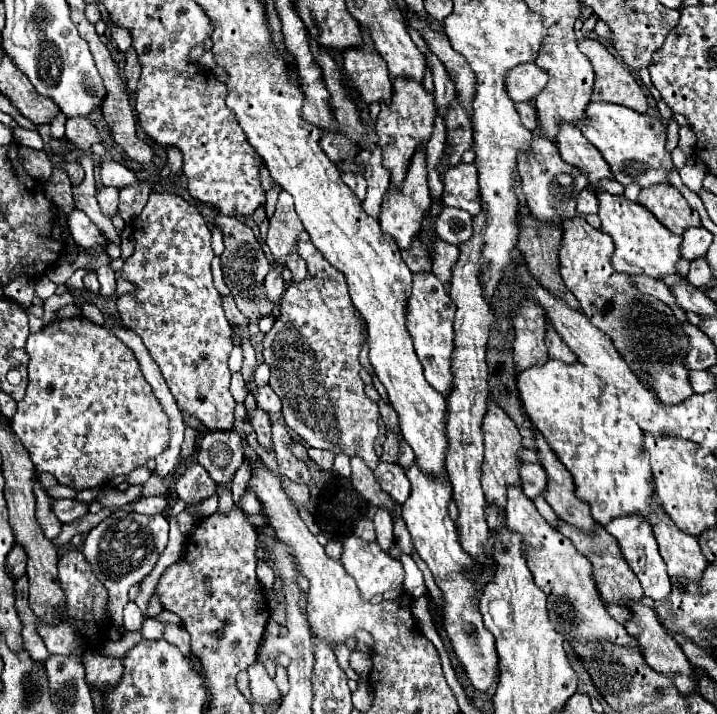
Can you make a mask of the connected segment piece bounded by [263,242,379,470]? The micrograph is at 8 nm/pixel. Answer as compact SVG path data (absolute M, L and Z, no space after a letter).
M299 242L297 252L307 262L309 274L303 282L293 282L287 286L279 304L279 316L263 338L263 362L271 368L269 384L283 402L281 414L285 424L297 436L301 436L307 446L331 450L333 454L347 454L349 458L359 456L369 466L369 470L375 470L379 458L373 450L373 444L379 432L379 410L377 404L365 394L363 380L359 376L359 350L363 342L361 320L355 316L343 272L331 266L323 254L319 254L313 242Z

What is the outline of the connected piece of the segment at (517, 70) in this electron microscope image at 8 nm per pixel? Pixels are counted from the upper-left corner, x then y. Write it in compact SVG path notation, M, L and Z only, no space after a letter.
M519 64L507 70L507 94L513 102L533 100L547 84L547 74L535 64Z

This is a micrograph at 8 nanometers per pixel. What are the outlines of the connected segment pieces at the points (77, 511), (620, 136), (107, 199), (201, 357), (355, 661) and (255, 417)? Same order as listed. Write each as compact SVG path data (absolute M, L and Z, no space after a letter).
M53 500L51 510L61 520L61 524L69 524L87 514L87 504L77 500Z
M591 102L585 110L585 120L577 122L583 136L601 152L611 174L623 186L639 184L641 188L667 182L667 172L673 168L671 154L665 150L665 128L659 118L639 114L631 108L607 102Z
M101 186L97 190L97 202L99 202L101 212L107 218L111 218L117 212L117 206L119 206L119 190L113 188L113 186Z
M151 192L147 206L133 220L131 236L135 250L125 260L121 278L131 282L135 290L117 300L123 324L143 340L181 410L197 416L209 430L231 430L235 400L229 392L231 372L227 368L227 358L233 350L233 330L223 314L221 294L215 290L211 278L209 264L215 256L211 248L211 230L199 210L181 196L171 192Z
M351 652L349 666L351 666L359 676L365 676L365 674L371 672L371 656L365 654L365 652Z
M255 410L247 416L247 422L253 426L259 444L265 446L267 450L271 450L271 420L269 420L269 414L263 412L263 410Z

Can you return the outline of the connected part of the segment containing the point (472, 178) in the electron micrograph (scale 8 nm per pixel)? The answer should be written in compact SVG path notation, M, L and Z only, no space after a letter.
M473 164L451 166L443 176L443 204L461 208L475 216L479 212L479 184Z

